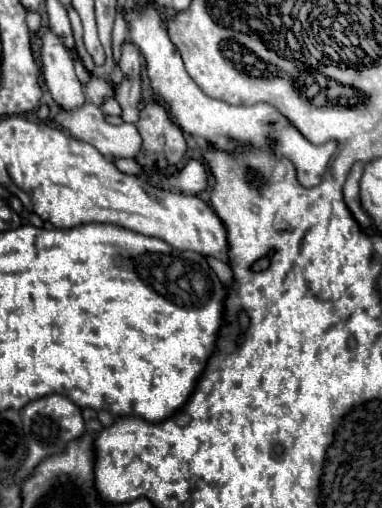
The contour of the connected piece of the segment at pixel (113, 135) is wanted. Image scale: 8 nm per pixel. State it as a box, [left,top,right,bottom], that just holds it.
[57,103,141,159]

